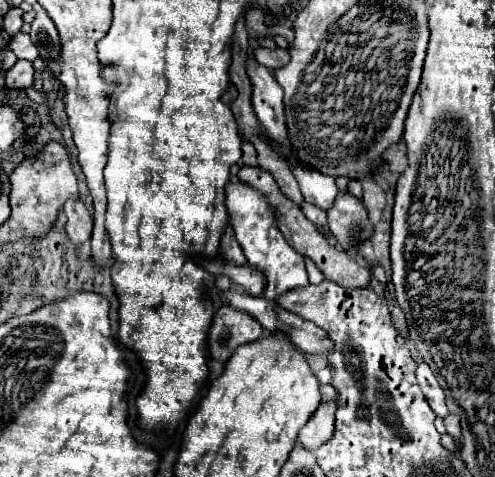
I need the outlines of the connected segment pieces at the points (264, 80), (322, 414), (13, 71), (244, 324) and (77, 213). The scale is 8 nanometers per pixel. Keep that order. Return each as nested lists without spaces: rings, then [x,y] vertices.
[[[255,59],[247,61],[247,75],[251,79],[251,105],[253,111],[261,123],[261,127],[267,131],[271,139],[277,139],[283,145],[289,145],[287,141],[287,127],[285,127],[285,111],[283,111],[283,89],[267,71],[263,65],[259,65]]]
[[[321,385],[321,405],[299,431],[299,441],[305,449],[315,451],[323,443],[333,437],[333,423],[335,423],[335,397],[337,391],[329,385]]]
[[[17,61],[5,75],[5,89],[29,89],[33,85],[31,61]]]
[[[221,307],[215,311],[207,333],[209,355],[211,359],[225,363],[239,345],[253,343],[261,339],[261,335],[263,327],[251,319],[251,315],[231,307]]]
[[[69,199],[65,203],[65,231],[69,235],[69,239],[77,245],[85,243],[91,237],[91,229],[93,229],[93,215],[87,211],[85,203],[81,199]]]

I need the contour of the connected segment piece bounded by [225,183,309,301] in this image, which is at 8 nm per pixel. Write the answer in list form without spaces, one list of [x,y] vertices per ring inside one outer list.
[[[227,183],[225,187],[227,193],[227,211],[229,211],[229,221],[235,229],[237,241],[247,257],[247,263],[251,263],[253,267],[257,267],[259,271],[265,273],[267,277],[267,287],[263,297],[265,299],[279,299],[279,295],[283,291],[291,291],[291,287],[303,287],[307,285],[307,271],[305,271],[305,261],[303,257],[283,239],[283,233],[277,229],[275,225],[275,215],[271,211],[271,205],[267,203],[265,195],[261,195],[259,191],[251,189],[245,183]]]

